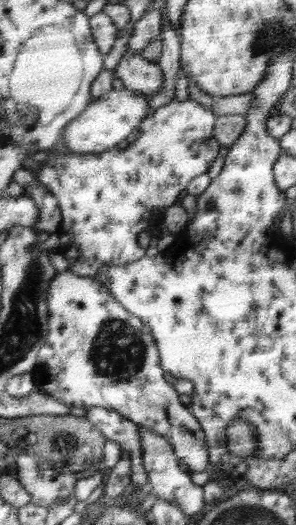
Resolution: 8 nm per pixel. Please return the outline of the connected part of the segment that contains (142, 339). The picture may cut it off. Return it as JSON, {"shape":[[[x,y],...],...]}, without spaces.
{"shape":[[[68,270],[58,271],[54,275],[46,300],[49,333],[38,352],[38,361],[31,370],[36,376],[36,389],[68,407],[101,406],[121,412],[122,416],[138,426],[166,435],[180,462],[188,464],[192,471],[204,472],[209,463],[208,436],[193,411],[188,410],[188,405],[182,406],[178,392],[165,378],[157,341],[151,328],[141,322],[137,315],[126,310],[96,278],[78,276]]]}

